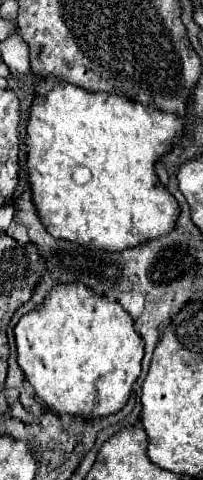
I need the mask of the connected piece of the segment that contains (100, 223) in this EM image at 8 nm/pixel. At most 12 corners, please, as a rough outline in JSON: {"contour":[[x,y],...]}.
{"contour":[[44,79],[26,145],[56,239],[172,233],[156,163],[184,121]]}

